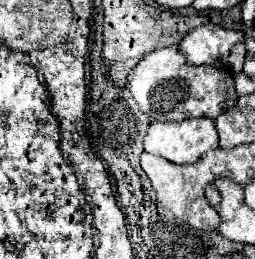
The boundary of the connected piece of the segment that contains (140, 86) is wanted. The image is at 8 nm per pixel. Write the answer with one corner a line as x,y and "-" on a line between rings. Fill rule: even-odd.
176,46
154,50
146,58
142,58
128,74
128,88
134,96
134,100
138,102
140,110
158,122
182,122
184,118
212,118
214,120
224,110
232,108
238,98
234,84
228,84
228,76
224,72
214,70
212,66
196,66
196,68
186,66
182,62
182,54

